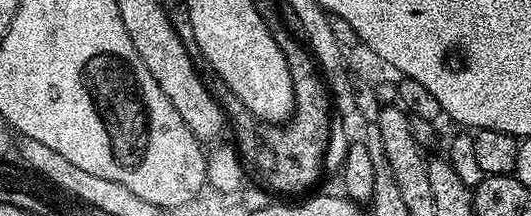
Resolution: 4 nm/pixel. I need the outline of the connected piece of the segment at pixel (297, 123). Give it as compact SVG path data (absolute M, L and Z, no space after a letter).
M277 21L272 24L273 36L279 45L279 49L289 51L293 55L293 92L295 101L293 102L293 114L287 125L276 123L265 123L261 119L256 119L231 93L228 85L219 78L215 72L206 77L205 87L213 95L213 99L221 107L225 114L228 126L233 127L232 138L235 141L243 141L243 147L249 149L249 143L255 151L255 141L265 141L263 153L259 157L259 165L265 171L265 180L260 184L266 192L274 191L277 197L301 197L310 190L309 186L321 175L321 166L325 163L325 150L329 147L329 113L331 117L331 92L326 80L319 74L317 60L300 42L293 40L293 35L284 22Z

